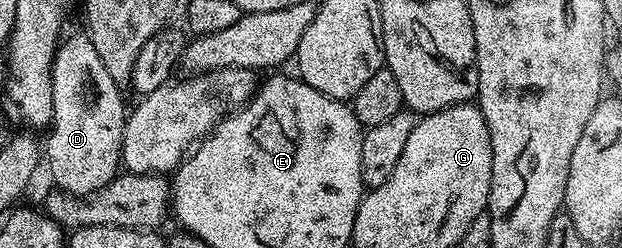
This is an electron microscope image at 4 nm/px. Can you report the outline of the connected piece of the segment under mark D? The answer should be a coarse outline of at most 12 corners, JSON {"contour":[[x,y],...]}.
{"contour":[[87,32],[52,60],[46,169],[83,195],[121,172],[126,108]]}

